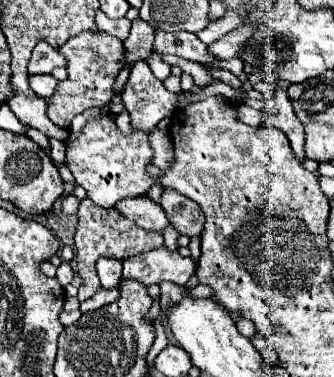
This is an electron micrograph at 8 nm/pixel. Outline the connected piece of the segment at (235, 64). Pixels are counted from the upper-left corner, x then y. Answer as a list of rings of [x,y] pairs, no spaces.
[[[234,57],[229,60],[220,60],[215,63],[206,64],[206,67],[208,67],[207,70],[211,68],[224,68],[232,72],[234,75],[239,76],[243,71],[244,63],[240,58]]]

